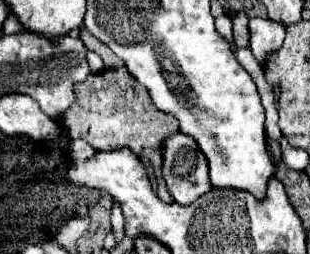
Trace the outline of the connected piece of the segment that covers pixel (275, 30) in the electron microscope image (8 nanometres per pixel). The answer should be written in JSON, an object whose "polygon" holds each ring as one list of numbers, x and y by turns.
{"polygon":[[251,18,249,20,249,48,253,56,263,64,271,52,277,52,285,38,285,26,273,20]]}

